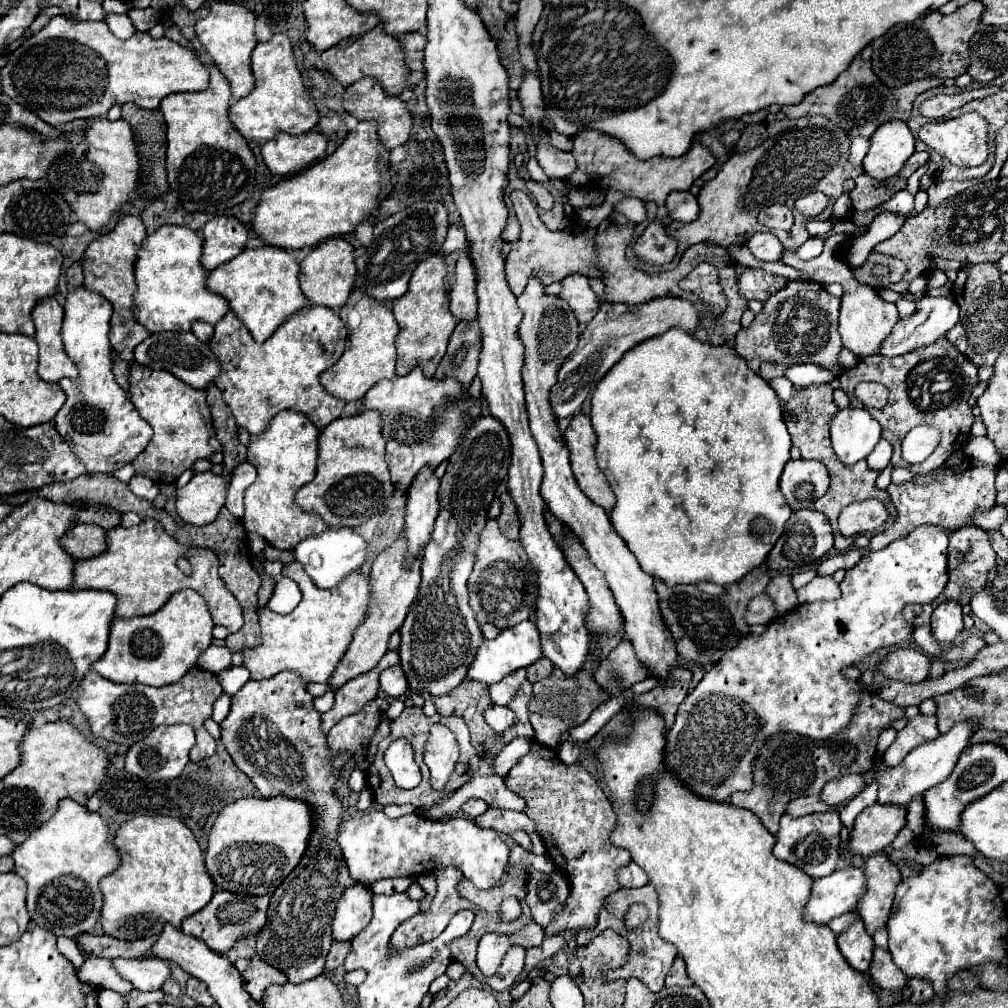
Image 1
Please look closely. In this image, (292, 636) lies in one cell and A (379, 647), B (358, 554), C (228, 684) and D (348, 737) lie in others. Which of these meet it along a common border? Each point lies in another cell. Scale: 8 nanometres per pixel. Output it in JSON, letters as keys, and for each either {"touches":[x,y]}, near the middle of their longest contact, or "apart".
{"A":{"touches":[355,629]},"B":{"touches":[315,583]},"C":{"touches":[248,670]},"D":"apart"}

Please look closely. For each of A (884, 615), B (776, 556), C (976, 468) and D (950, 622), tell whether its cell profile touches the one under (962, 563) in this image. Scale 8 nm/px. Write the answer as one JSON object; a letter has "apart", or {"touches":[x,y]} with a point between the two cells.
{"A":{"touches":[948,538]},"B":"apart","C":{"touches":[960,527]},"D":{"touches":[956,601]}}

